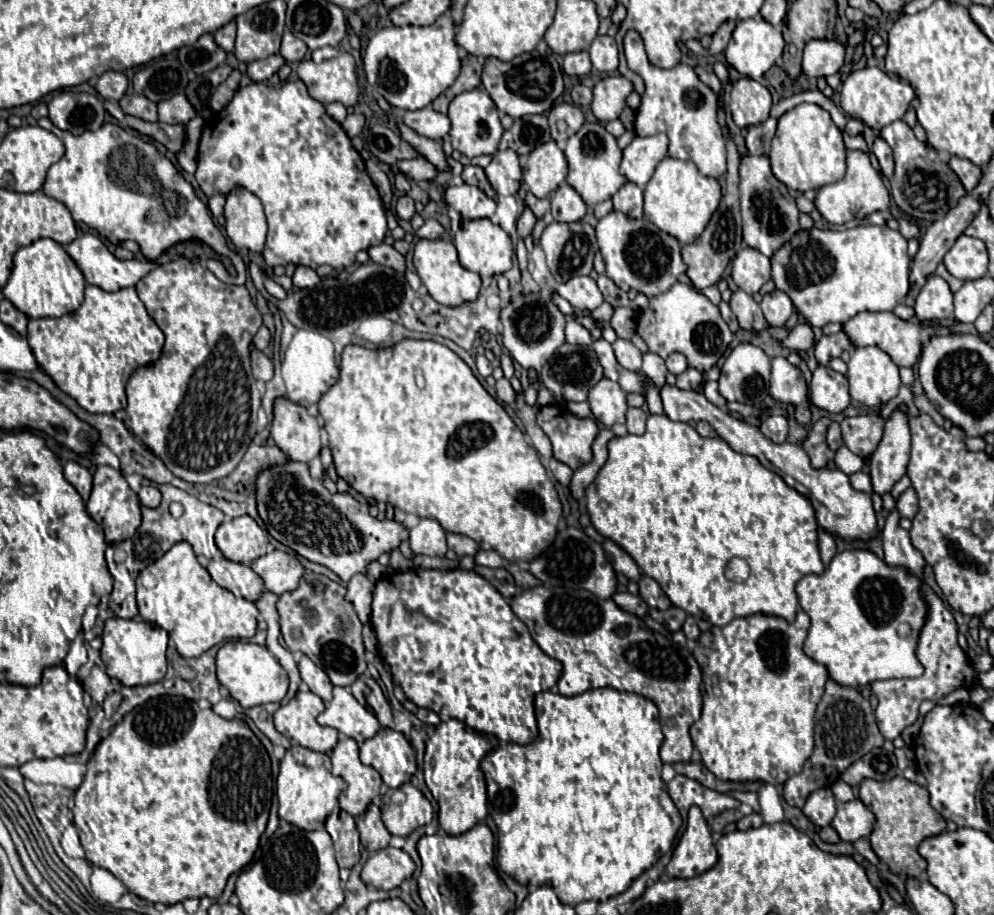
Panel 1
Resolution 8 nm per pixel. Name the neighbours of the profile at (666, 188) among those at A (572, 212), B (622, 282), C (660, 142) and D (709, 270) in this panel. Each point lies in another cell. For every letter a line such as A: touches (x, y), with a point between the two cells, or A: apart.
A: apart
B: touches (661, 230)
C: touches (654, 171)
D: touches (707, 222)

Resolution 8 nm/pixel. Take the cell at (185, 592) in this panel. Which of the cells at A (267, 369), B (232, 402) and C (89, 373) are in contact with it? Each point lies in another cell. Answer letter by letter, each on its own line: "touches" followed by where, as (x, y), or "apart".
A: apart
B: apart
C: apart

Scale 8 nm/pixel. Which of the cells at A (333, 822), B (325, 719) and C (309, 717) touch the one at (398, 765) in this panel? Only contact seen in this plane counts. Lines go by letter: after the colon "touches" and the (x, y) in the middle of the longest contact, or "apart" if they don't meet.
A: apart
B: touches (370, 737)
C: apart

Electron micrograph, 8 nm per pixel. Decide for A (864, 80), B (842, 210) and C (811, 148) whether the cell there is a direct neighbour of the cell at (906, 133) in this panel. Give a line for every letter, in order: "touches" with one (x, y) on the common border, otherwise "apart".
A: touches (889, 123)
B: touches (889, 191)
C: apart

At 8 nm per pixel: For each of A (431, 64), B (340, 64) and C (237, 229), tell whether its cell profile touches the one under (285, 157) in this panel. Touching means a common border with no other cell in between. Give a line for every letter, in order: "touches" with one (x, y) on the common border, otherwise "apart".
A: apart
B: touches (312, 95)
C: touches (262, 208)

